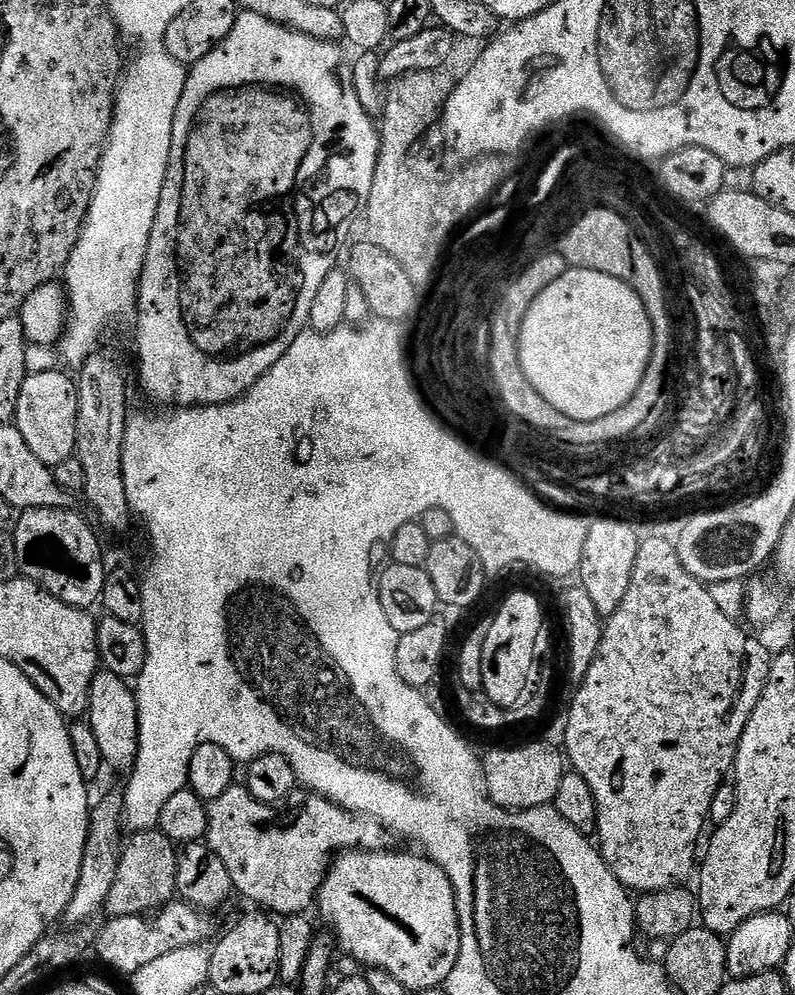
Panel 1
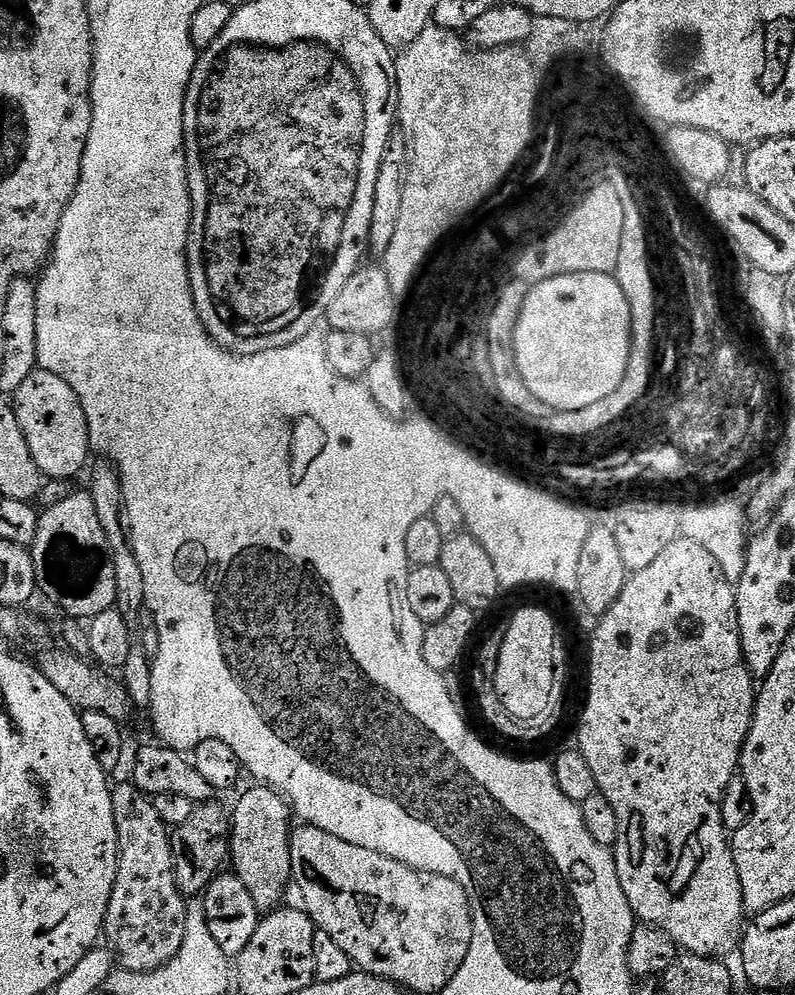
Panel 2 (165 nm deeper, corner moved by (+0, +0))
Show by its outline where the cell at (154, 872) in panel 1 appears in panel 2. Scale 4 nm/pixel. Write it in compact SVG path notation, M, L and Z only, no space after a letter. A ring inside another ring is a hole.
M204 802L193 807L190 818L171 833L172 851L174 853L174 863L176 866L176 885L181 893L188 898L199 897L205 889L210 886L214 877L220 875L230 856L230 814L218 804Z

